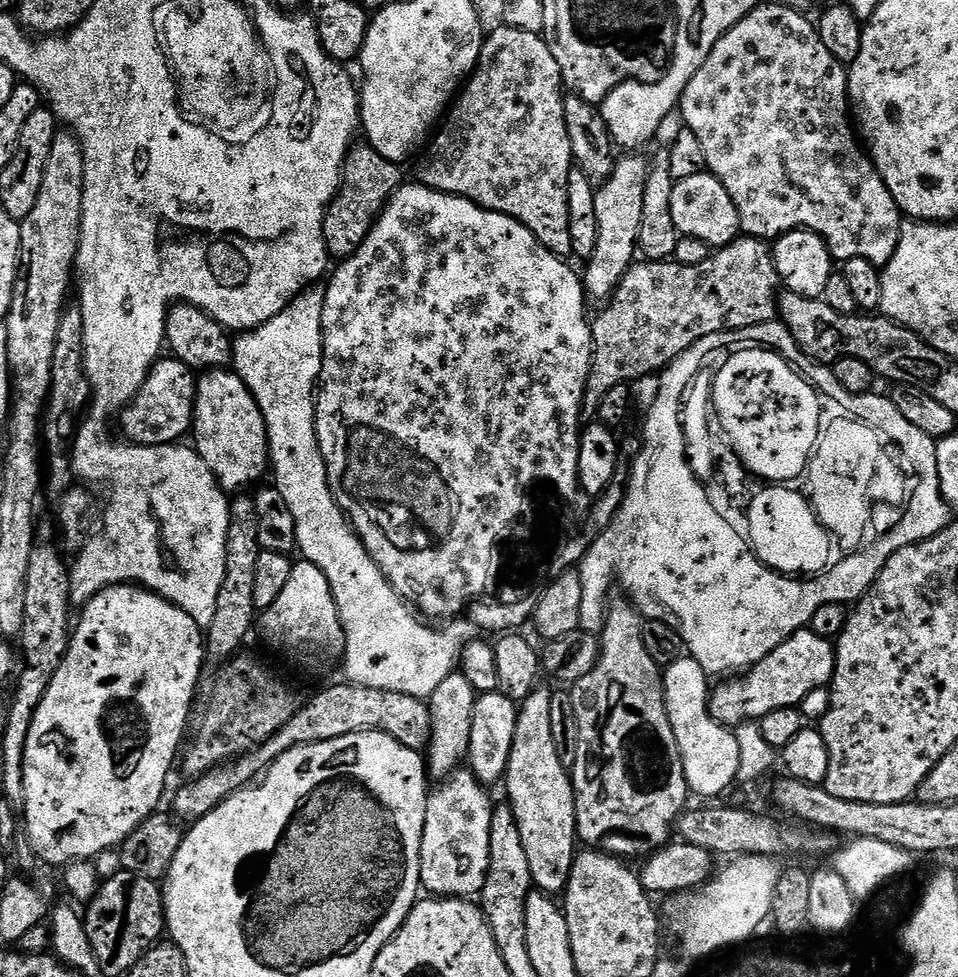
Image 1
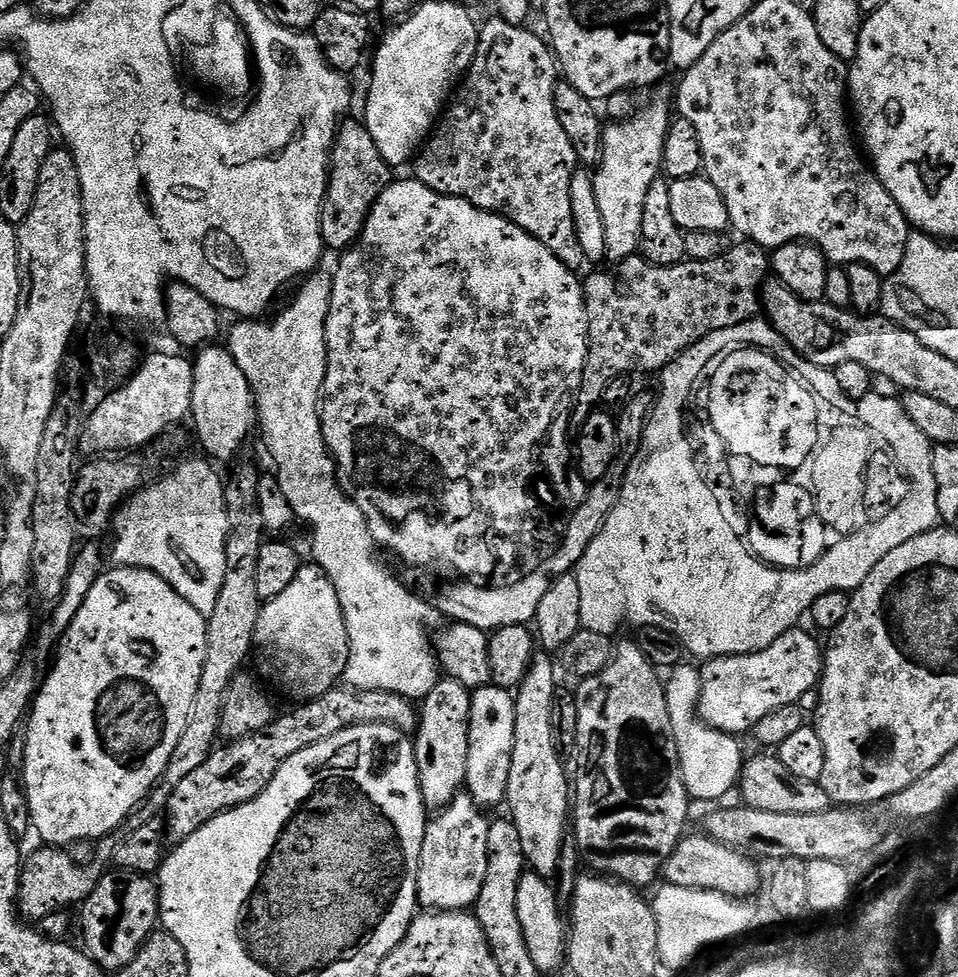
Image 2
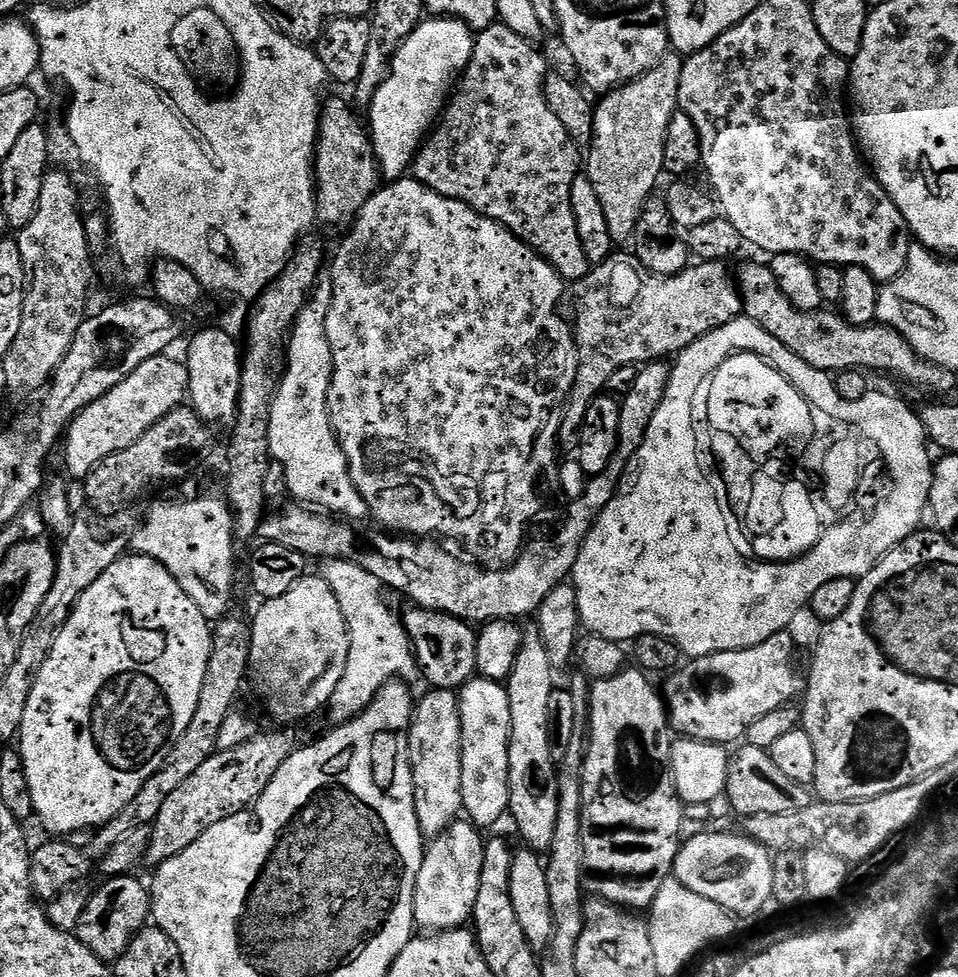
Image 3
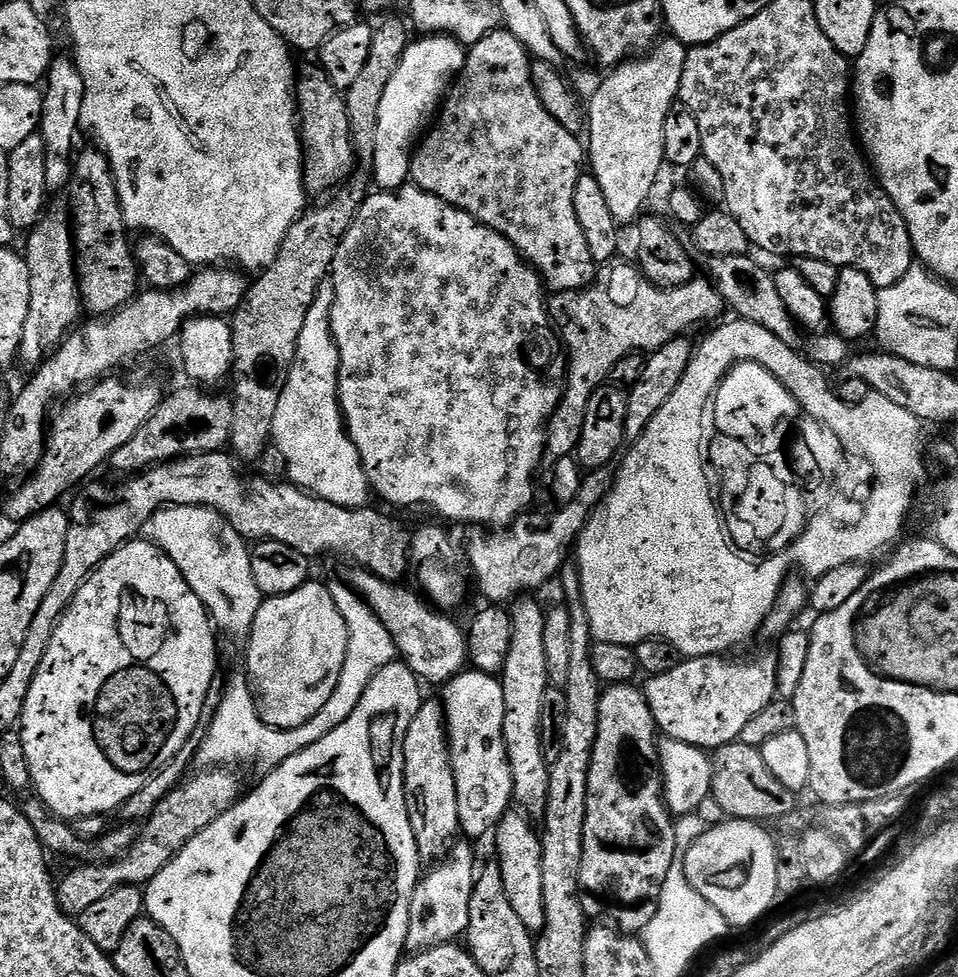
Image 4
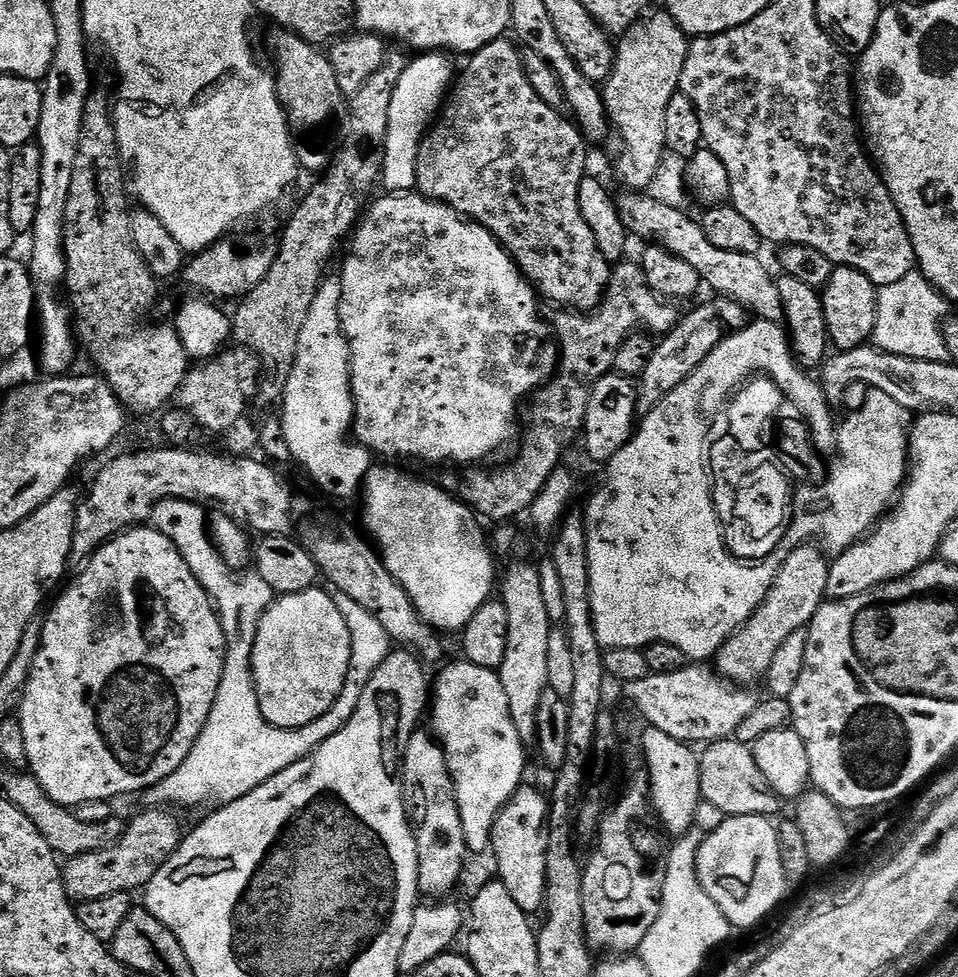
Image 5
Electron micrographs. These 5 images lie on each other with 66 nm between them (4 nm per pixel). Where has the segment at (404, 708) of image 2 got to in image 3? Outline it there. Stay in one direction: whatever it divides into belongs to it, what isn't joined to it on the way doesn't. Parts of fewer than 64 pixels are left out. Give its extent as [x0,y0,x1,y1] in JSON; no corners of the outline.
[147,730,298,866]

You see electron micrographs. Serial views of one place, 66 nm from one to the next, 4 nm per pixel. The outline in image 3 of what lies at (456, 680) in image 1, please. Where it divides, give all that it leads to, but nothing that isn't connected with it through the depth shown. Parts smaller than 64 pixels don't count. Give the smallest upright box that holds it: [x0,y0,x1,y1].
[408,687,464,838]

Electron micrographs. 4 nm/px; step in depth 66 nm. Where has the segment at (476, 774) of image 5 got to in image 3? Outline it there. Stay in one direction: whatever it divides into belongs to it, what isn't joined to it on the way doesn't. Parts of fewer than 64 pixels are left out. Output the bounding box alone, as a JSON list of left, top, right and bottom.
[459,678,510,830]

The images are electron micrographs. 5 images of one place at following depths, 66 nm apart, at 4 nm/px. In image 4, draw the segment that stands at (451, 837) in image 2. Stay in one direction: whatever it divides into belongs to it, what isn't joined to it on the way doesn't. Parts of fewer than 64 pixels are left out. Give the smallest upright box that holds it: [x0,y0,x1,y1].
[405,842,478,953]

